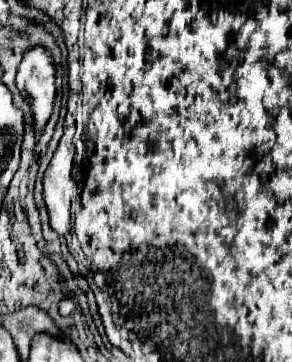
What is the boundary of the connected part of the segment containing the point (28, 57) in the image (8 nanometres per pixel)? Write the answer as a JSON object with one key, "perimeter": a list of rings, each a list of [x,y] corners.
{"perimeter":[[[44,45],[30,47],[24,53],[22,63],[18,67],[16,87],[20,95],[30,103],[36,133],[44,129],[46,121],[52,115],[52,105],[56,95],[54,81],[56,81],[56,69],[52,53]]]}

